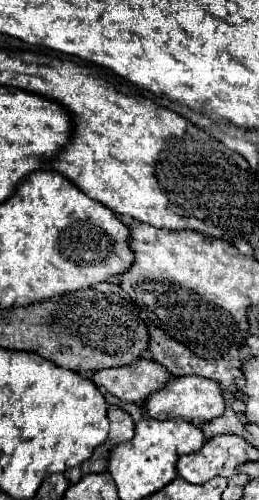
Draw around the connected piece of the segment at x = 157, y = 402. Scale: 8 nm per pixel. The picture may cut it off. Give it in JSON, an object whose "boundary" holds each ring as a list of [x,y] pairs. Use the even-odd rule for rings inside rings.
{"boundary":[[[185,375],[185,377],[169,379],[169,383],[165,383],[159,391],[151,393],[145,399],[143,409],[147,411],[147,417],[153,417],[157,421],[175,419],[175,417],[185,421],[211,421],[223,415],[225,399],[223,399],[219,383],[205,377],[197,377],[197,375]]]}

